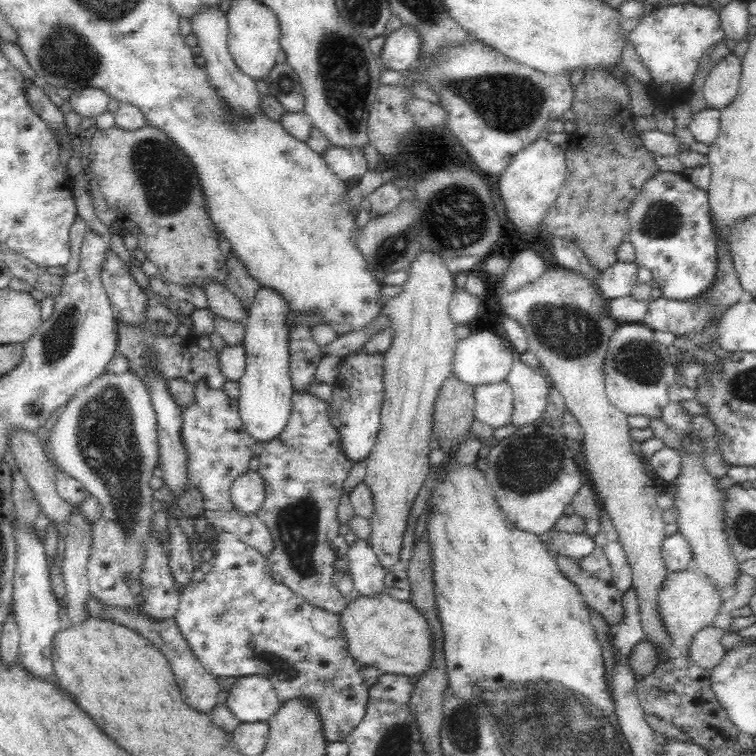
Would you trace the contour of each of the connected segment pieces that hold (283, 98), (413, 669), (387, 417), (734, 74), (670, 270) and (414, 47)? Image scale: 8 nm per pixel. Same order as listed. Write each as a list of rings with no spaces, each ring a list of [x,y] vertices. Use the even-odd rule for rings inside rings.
[[[287,62],[276,64],[272,72],[264,78],[270,94],[283,106],[283,109],[290,112],[304,110],[305,98],[302,85],[298,75]]]
[[[380,593],[374,596],[359,595],[348,601],[339,614],[341,634],[347,642],[347,651],[361,666],[377,668],[381,674],[420,676],[430,668],[432,660],[432,645],[429,626],[424,616],[417,611],[411,601],[400,601],[394,597]]]
[[[431,250],[420,252],[416,261],[409,265],[408,272],[408,281],[402,284],[403,291],[387,300],[381,311],[381,315],[388,317],[393,342],[383,356],[384,402],[379,415],[380,428],[372,452],[365,459],[363,479],[372,491],[373,500],[369,544],[387,571],[392,571],[400,562],[410,508],[431,472],[428,455],[432,450],[432,414],[440,386],[451,375],[457,342],[455,322],[449,310],[457,289],[455,275]]]
[[[733,52],[718,62],[707,75],[703,93],[710,108],[726,108],[738,94],[741,81],[742,58]]]
[[[658,171],[645,180],[640,192],[633,198],[628,209],[629,229],[626,240],[635,248],[635,262],[650,270],[653,279],[662,291],[662,297],[669,300],[689,300],[708,291],[715,282],[719,264],[714,229],[710,222],[708,193],[696,187],[684,174]]]
[[[402,25],[385,38],[382,52],[378,57],[380,66],[405,74],[405,70],[416,64],[420,44],[422,39],[416,28]]]

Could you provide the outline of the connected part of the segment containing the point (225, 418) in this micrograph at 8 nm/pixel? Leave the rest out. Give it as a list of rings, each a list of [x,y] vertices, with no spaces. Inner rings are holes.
[[[198,380],[195,384],[195,402],[191,406],[181,408],[182,412],[182,428],[180,428],[180,435],[186,447],[186,477],[188,477],[188,486],[186,490],[191,487],[196,487],[203,497],[204,510],[218,510],[222,512],[236,512],[236,505],[230,499],[230,490],[232,482],[248,471],[248,463],[252,460],[254,450],[252,446],[255,440],[246,432],[244,423],[240,416],[240,409],[238,409],[238,402],[230,400],[224,396],[222,390],[212,389],[207,385],[207,380]]]

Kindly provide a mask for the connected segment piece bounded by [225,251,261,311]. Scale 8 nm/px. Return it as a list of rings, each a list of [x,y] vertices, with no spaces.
[[[233,251],[230,252],[228,256],[227,268],[228,278],[226,278],[225,286],[236,296],[236,299],[242,303],[242,307],[244,307],[246,311],[249,311],[257,291],[261,288],[260,283],[248,275],[246,266],[240,263],[240,260]]]

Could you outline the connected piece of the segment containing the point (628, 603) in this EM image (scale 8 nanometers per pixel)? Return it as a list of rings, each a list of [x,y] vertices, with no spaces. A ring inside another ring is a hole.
[[[633,587],[622,594],[622,605],[624,605],[624,620],[615,627],[613,642],[617,659],[626,662],[632,649],[644,639],[636,591]]]

